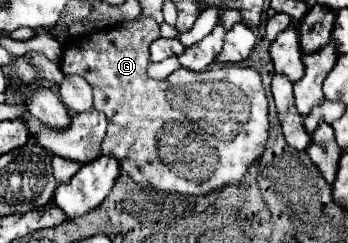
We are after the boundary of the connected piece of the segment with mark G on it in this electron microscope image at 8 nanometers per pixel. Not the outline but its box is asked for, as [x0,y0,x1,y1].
[59,19,267,195]

